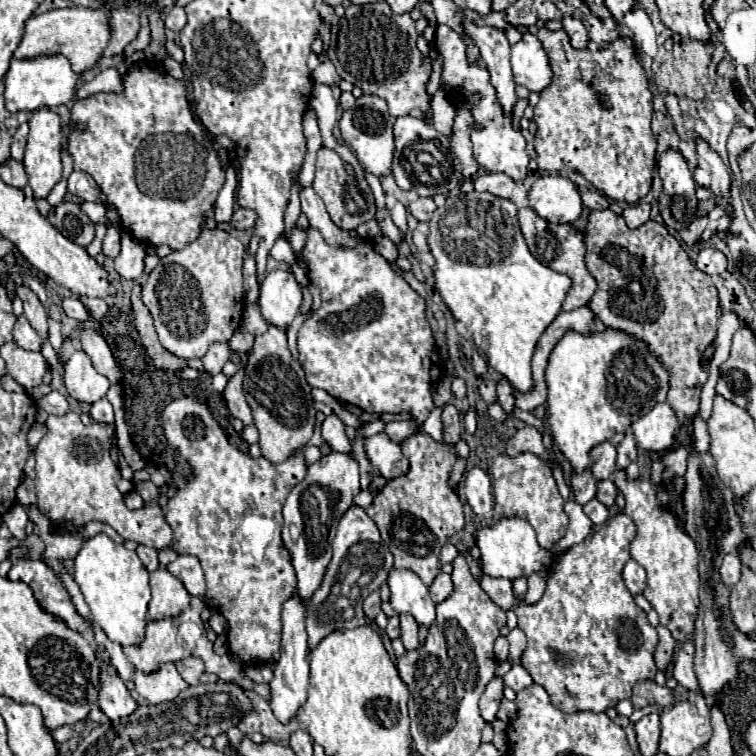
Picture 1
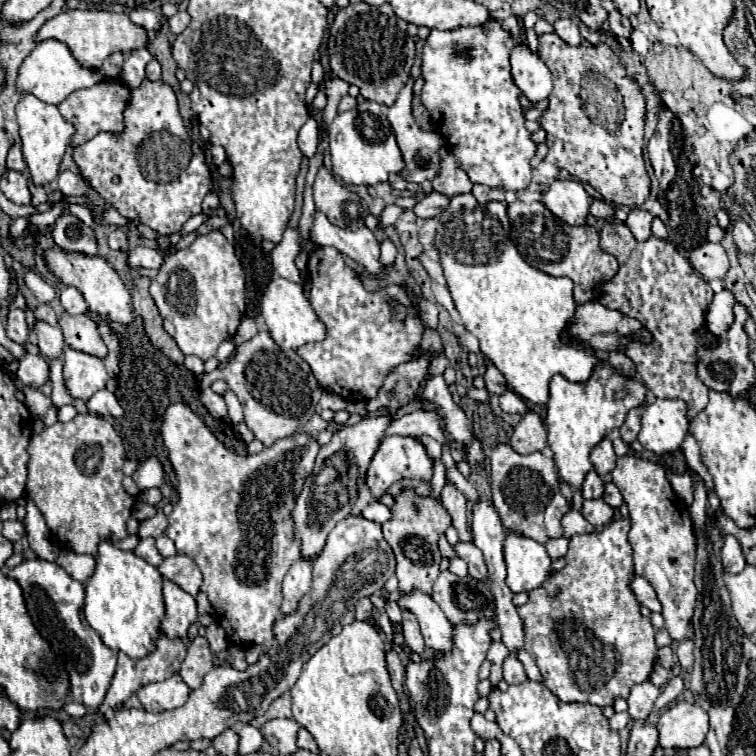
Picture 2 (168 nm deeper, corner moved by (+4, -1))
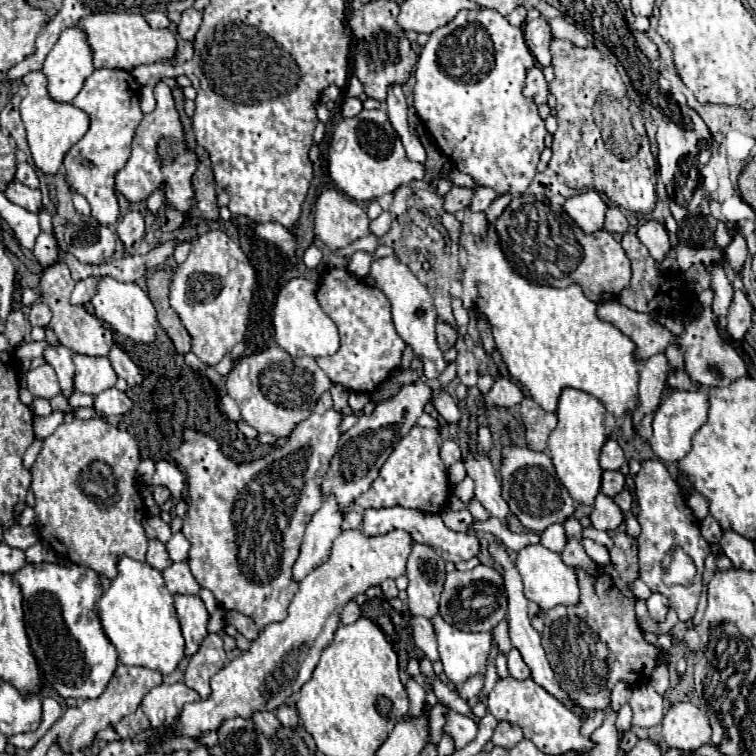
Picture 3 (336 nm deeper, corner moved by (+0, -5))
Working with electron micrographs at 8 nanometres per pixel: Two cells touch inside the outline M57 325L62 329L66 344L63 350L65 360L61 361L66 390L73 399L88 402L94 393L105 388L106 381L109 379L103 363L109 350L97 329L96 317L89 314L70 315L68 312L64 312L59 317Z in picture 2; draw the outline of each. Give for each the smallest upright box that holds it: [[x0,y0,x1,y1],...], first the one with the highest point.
[[57,312,109,360],[61,346,109,402]]

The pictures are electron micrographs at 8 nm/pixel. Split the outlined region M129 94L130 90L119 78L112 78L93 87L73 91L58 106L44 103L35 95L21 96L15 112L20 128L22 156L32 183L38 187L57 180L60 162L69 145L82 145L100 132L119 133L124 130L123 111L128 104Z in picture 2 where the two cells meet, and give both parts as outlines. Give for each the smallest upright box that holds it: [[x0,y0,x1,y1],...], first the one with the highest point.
[[57,78,130,147],[15,95,75,187]]

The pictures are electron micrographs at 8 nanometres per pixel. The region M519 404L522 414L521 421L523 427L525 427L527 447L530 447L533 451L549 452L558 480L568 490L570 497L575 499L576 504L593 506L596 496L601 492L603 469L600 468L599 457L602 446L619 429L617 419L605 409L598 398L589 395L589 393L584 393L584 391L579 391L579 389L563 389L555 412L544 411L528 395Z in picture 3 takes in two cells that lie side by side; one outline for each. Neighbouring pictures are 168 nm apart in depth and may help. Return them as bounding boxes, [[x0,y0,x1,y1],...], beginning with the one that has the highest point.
[[547,388,619,506],[519,395,557,452]]

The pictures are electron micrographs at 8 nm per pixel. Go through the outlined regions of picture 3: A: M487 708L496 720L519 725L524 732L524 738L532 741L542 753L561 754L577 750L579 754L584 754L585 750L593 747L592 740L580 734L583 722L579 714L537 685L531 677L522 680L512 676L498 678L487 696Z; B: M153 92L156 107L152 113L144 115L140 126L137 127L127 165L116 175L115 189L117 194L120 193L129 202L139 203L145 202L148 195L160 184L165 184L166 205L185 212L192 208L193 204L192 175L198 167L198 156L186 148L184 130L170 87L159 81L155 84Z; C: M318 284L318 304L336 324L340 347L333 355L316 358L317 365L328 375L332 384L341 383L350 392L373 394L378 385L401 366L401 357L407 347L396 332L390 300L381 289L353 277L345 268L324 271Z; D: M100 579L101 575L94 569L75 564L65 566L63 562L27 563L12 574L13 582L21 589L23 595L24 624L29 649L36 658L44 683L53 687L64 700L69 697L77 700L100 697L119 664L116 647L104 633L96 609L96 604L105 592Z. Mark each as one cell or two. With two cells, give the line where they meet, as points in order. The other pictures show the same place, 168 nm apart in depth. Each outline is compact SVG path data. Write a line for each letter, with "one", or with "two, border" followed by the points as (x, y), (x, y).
A: one
B: one
C: one
D: one

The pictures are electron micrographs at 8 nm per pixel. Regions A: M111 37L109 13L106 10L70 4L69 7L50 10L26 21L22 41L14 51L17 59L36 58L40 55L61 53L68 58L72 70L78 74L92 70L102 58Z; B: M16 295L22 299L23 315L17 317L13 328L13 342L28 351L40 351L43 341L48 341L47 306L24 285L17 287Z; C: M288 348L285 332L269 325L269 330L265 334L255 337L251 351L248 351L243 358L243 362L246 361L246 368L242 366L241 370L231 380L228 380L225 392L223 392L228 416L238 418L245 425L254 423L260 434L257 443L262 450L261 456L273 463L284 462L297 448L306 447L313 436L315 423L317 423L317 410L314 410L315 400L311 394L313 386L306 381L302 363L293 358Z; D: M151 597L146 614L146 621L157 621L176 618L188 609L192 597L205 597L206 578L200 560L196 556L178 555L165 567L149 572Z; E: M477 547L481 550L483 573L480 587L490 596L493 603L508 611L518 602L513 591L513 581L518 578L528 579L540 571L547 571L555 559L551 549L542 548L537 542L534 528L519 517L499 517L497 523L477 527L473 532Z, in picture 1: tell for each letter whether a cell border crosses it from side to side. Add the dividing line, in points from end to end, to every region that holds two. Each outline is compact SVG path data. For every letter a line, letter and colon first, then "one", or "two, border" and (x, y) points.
A: one
B: two, border (22, 315), (31, 327), (43, 340)
C: two, border (241, 368), (243, 373), (243, 396), (249, 406), (253, 422)
D: two, border (164, 567), (181, 582), (183, 587), (192, 596)
E: two, border (484, 574), (498, 578), (512, 581)

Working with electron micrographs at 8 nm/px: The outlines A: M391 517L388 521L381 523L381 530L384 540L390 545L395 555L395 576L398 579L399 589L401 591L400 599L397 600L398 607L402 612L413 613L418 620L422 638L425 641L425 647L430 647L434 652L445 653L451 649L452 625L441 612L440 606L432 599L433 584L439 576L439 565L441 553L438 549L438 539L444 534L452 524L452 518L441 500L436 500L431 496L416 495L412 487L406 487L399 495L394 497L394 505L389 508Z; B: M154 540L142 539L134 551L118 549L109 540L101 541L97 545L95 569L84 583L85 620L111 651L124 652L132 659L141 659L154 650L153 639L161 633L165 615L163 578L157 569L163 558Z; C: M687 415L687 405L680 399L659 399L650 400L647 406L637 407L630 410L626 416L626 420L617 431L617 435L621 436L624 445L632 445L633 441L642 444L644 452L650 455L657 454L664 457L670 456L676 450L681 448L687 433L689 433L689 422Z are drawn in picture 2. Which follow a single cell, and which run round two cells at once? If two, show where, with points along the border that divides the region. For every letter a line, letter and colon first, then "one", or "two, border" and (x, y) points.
A: two, border (401, 592), (406, 592), (411, 588), (419, 588), (430, 594)
B: two, border (132, 552), (144, 559), (156, 567)
C: two, border (645, 406), (640, 414), (640, 428), (637, 433), (637, 439)

